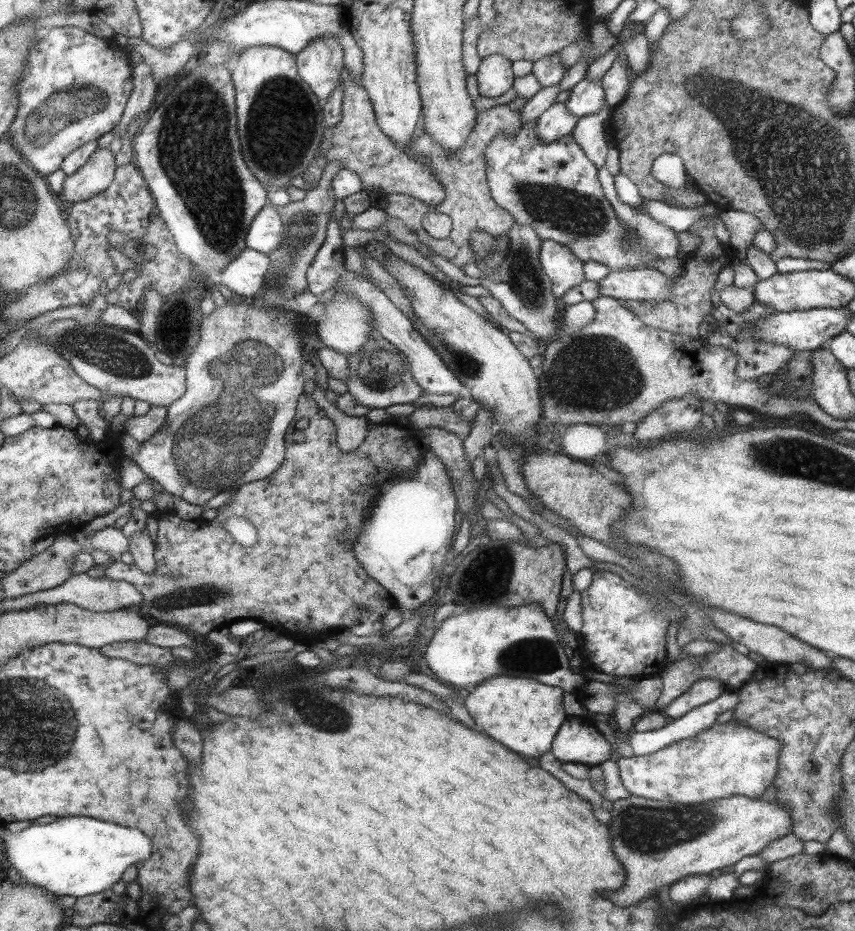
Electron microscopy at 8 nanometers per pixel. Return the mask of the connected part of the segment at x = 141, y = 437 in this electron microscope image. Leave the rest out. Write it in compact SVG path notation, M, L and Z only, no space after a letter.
M151 406L144 416L124 418L124 434L130 433L139 443L148 440L160 431L168 416L168 409L164 406Z

